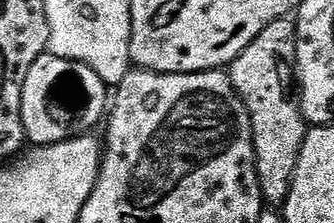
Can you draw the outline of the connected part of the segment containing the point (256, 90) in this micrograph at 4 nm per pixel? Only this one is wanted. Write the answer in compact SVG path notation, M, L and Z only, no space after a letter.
M287 18L264 26L260 34L229 65L232 86L248 110L254 143L254 165L260 182L262 199L267 205L285 205L296 162L308 131L306 119L296 99L296 65L298 62L298 26Z

